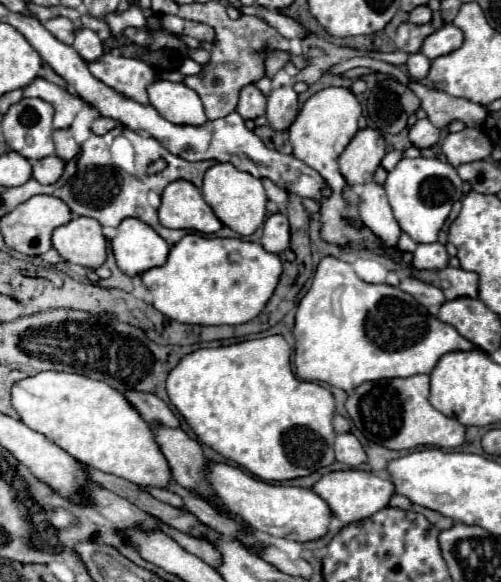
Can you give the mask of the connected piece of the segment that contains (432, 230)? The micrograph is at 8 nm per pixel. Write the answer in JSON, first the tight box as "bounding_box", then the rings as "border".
{"bounding_box":[385,157,463,243],"border":[[[403,157],[395,165],[395,169],[389,171],[389,177],[385,181],[385,191],[399,227],[415,243],[433,243],[437,241],[437,233],[441,231],[445,219],[449,217],[453,203],[463,197],[461,185],[463,181],[459,179],[455,167],[449,163],[427,157],[415,157],[415,159]]]}

